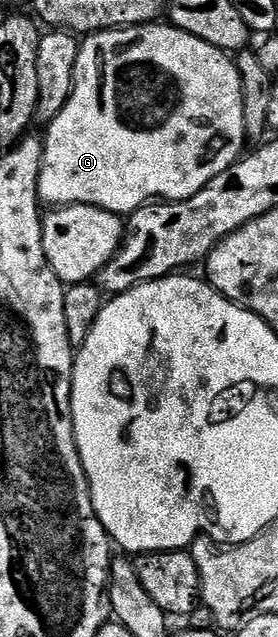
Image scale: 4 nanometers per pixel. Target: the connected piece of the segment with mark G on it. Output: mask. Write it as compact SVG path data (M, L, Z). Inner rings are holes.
M152 23L150 25L131 25L128 29L105 29L102 33L90 34L80 44L79 54L77 55L77 63L75 64L75 78L71 87L71 94L65 103L63 110L52 119L51 124L46 126L45 140L43 142L43 162L41 163L41 175L39 176L39 199L44 206L47 207L66 207L69 205L95 205L98 209L104 209L116 215L130 215L142 205L154 202L156 199L163 201L184 201L186 197L191 197L197 191L201 191L201 187L205 187L212 179L221 171L225 171L234 161L238 161L244 152L243 141L248 140L247 128L245 127L245 111L243 110L243 92L240 89L239 71L235 66L234 60L222 49L213 47L209 43L205 43L201 39L197 39L193 35L189 35L185 31L176 29L170 23Z

